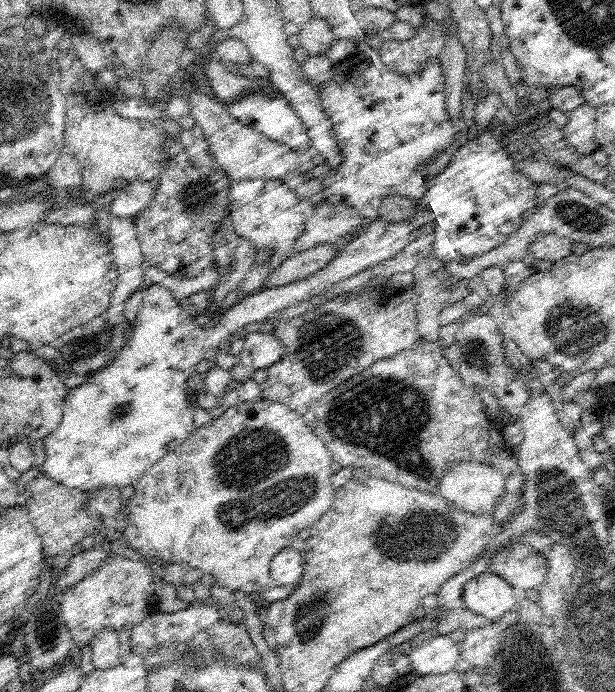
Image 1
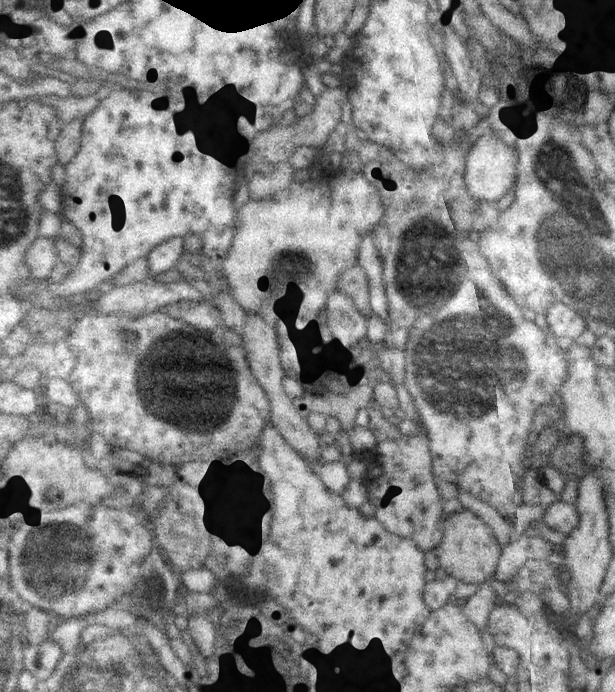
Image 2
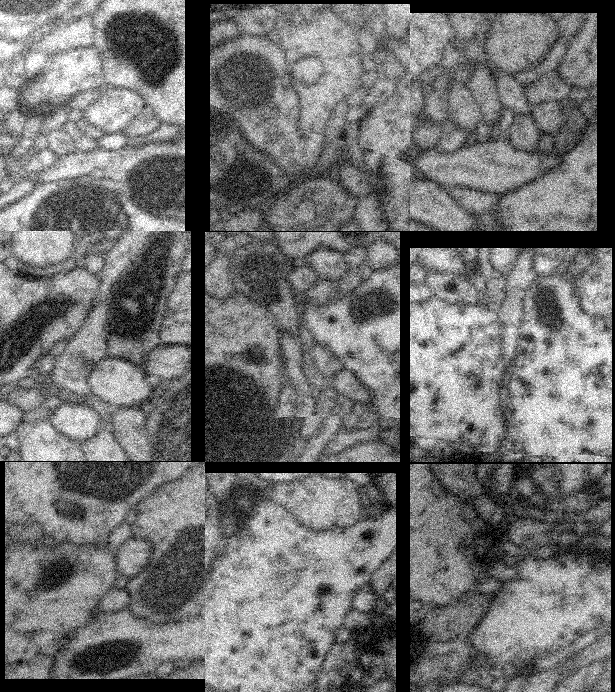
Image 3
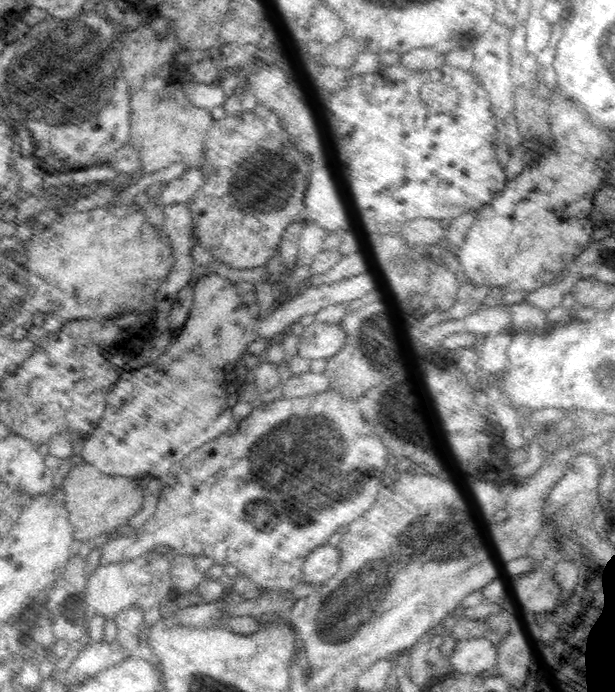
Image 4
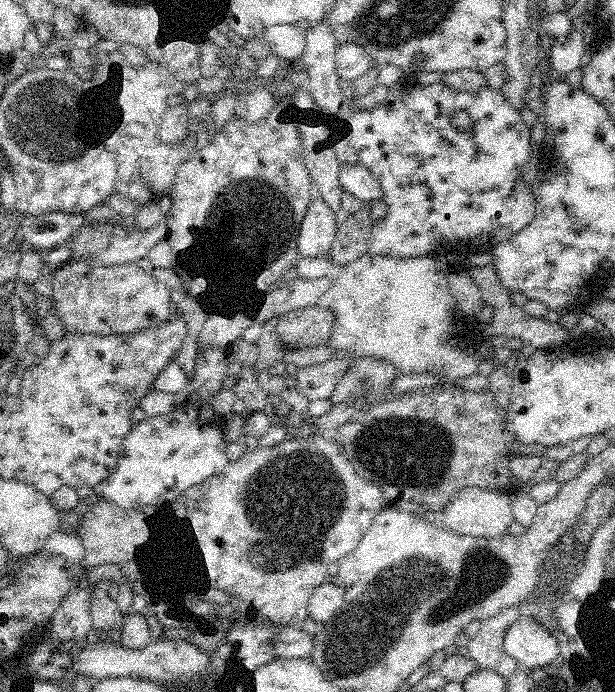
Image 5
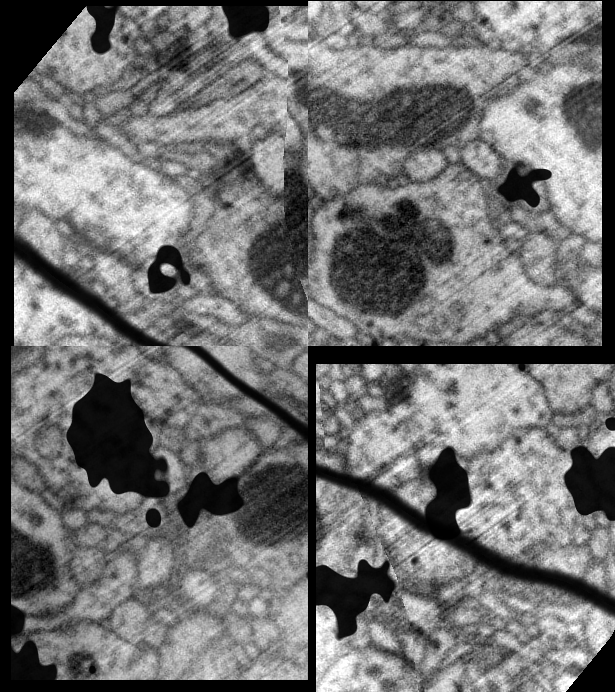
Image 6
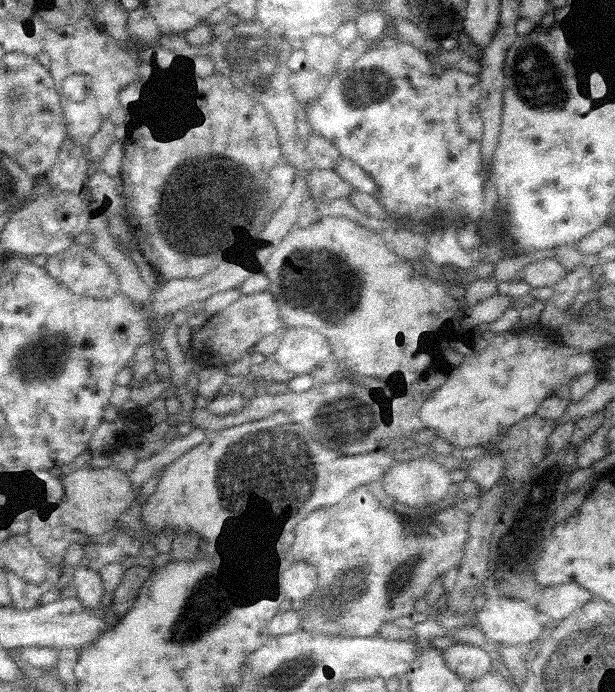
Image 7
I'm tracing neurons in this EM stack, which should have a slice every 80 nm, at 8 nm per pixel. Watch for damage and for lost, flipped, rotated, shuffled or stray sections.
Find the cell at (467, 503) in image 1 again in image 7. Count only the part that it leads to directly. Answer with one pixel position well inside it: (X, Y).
(419, 483)

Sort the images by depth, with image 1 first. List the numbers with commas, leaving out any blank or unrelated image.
1, 4, 6, 5, 2, 3, 7

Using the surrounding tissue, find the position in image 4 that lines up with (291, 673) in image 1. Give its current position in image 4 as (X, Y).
(315, 673)

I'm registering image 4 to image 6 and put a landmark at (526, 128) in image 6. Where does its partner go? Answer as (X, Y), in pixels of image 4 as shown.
(263, 655)

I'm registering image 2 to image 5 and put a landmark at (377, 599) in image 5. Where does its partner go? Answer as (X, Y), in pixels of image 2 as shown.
(568, 272)

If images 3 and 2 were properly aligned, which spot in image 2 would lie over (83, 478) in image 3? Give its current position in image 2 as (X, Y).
(486, 388)

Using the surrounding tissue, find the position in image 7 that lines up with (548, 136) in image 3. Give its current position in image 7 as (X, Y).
(117, 599)

